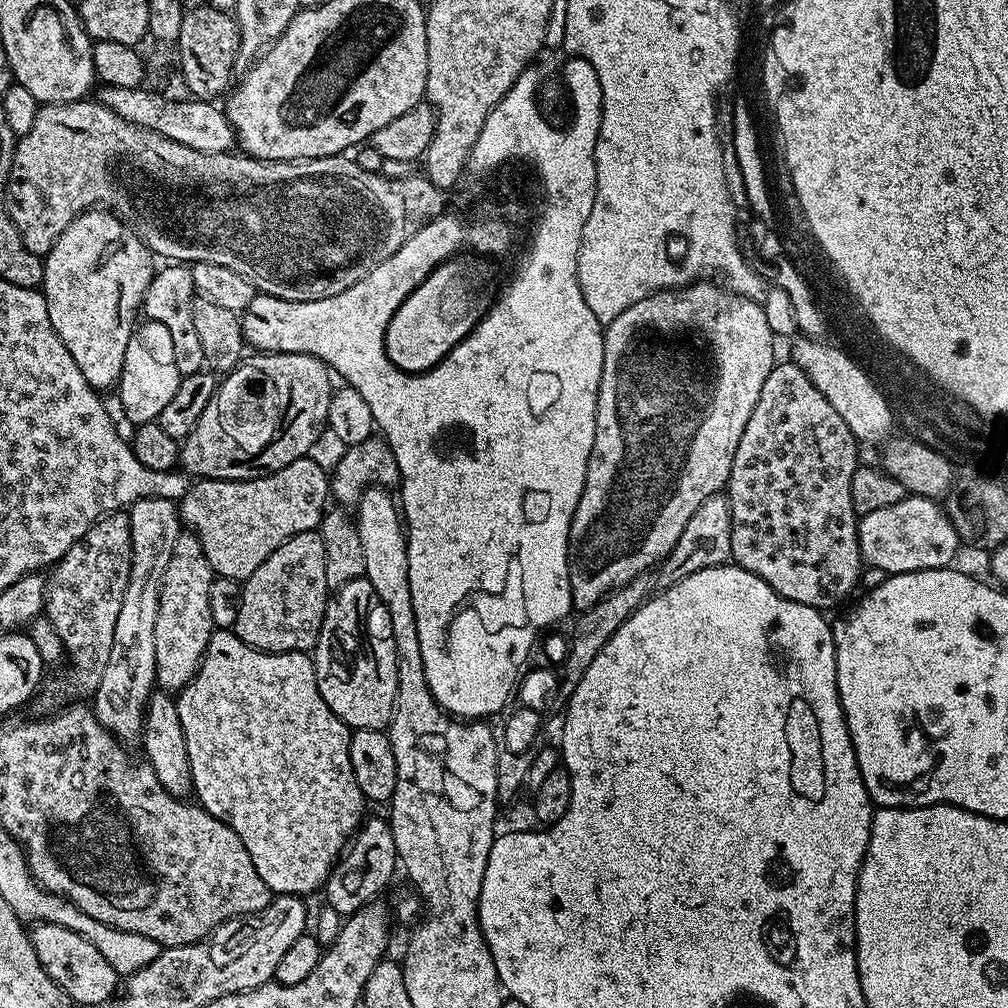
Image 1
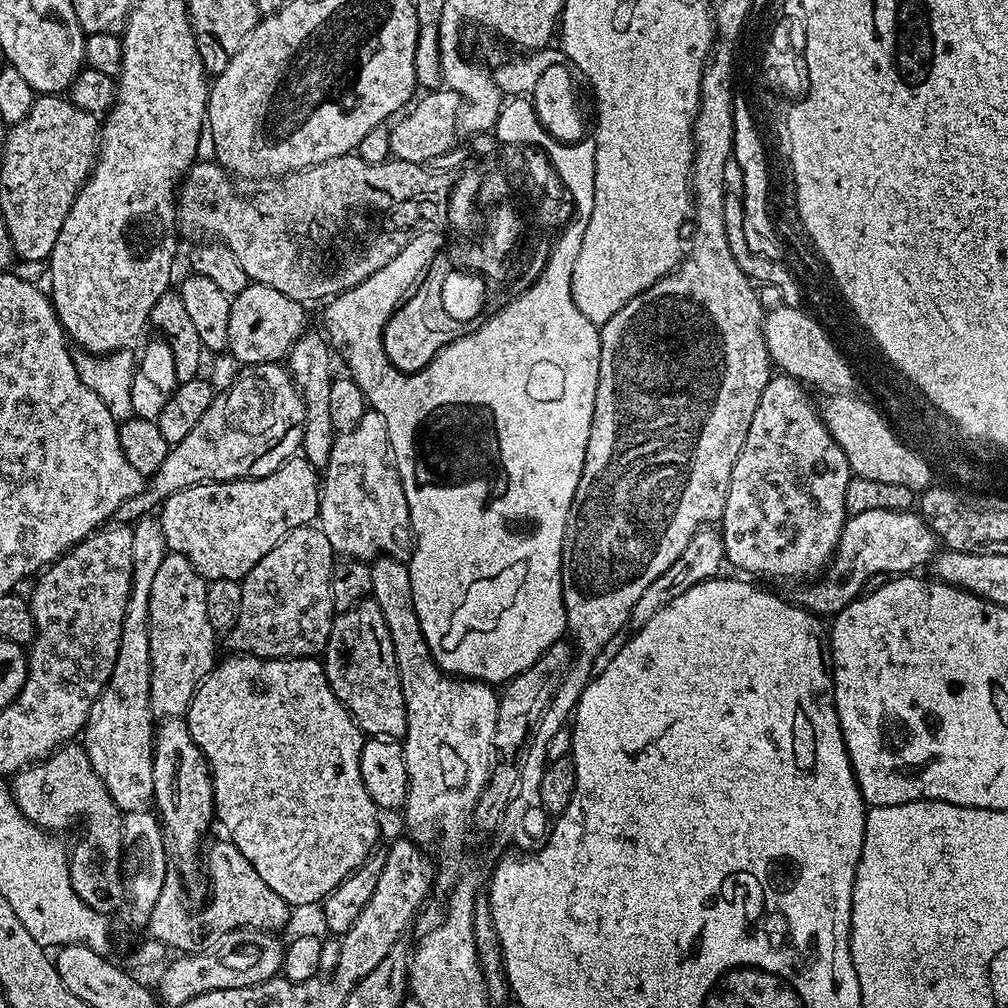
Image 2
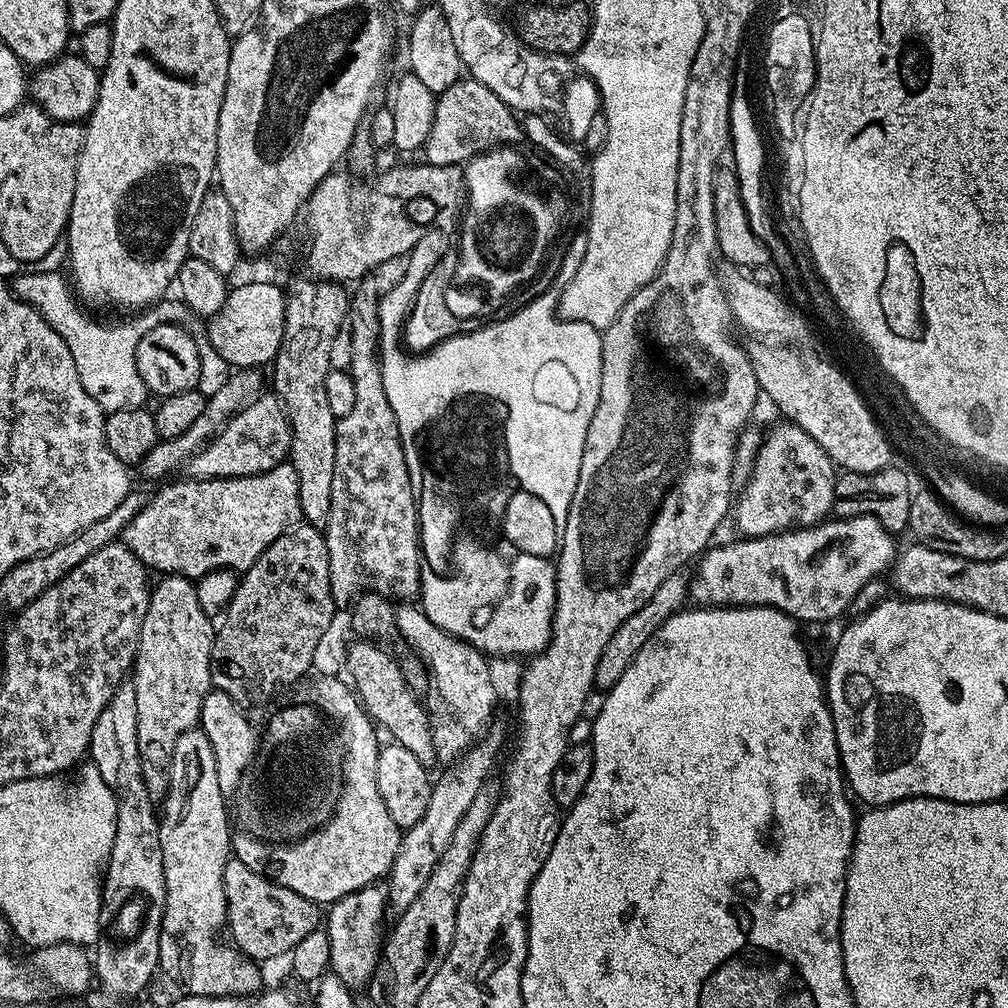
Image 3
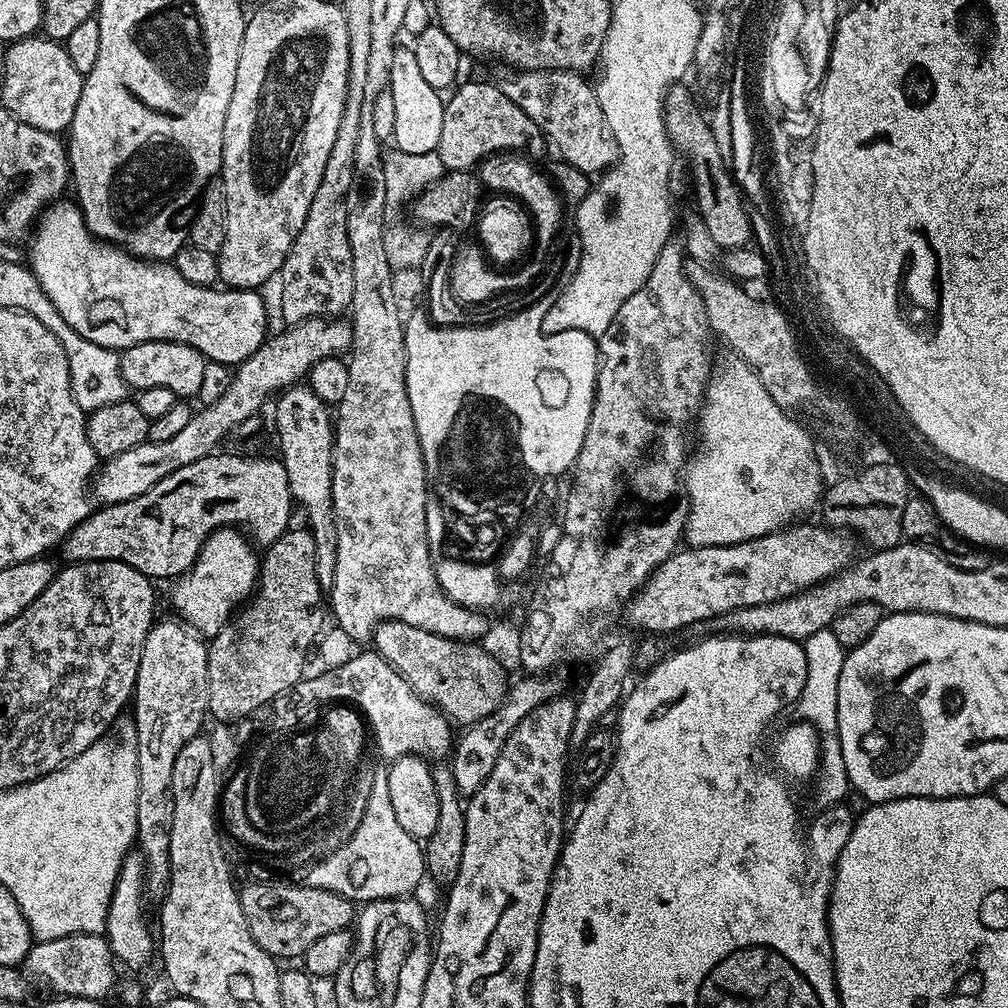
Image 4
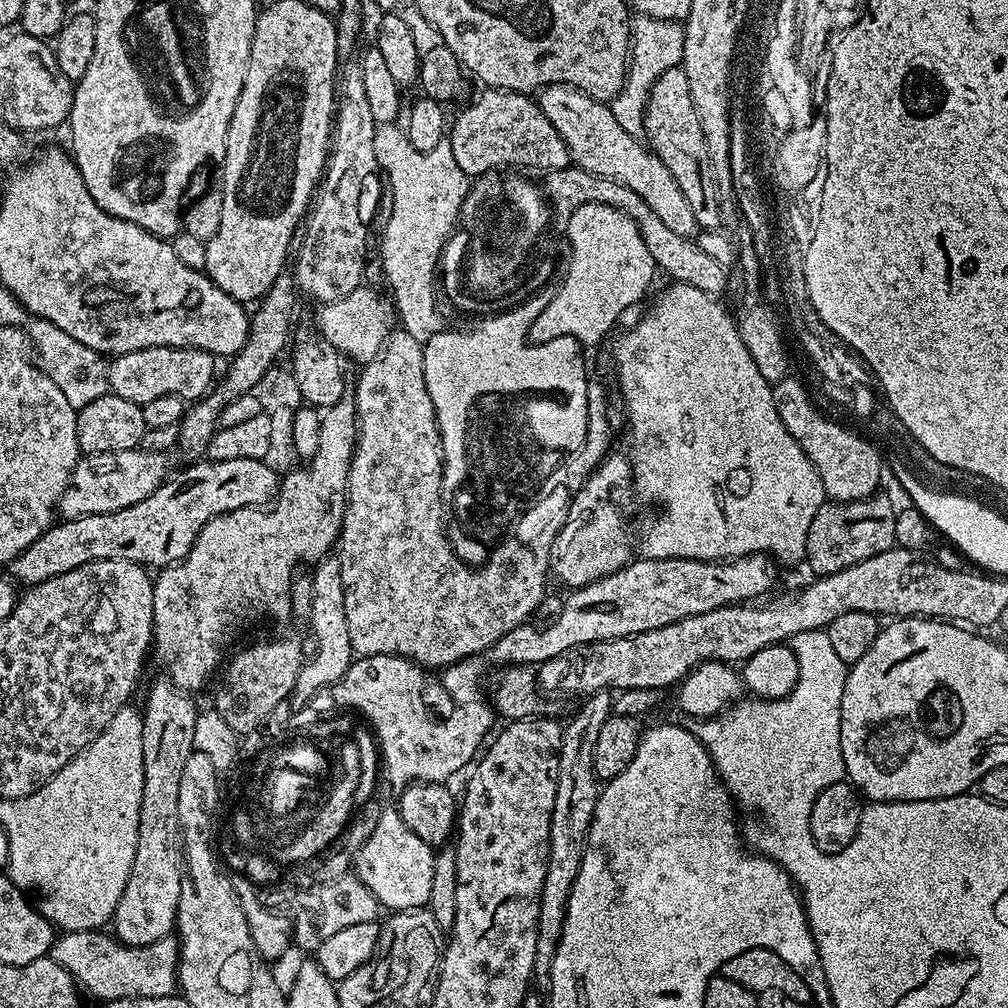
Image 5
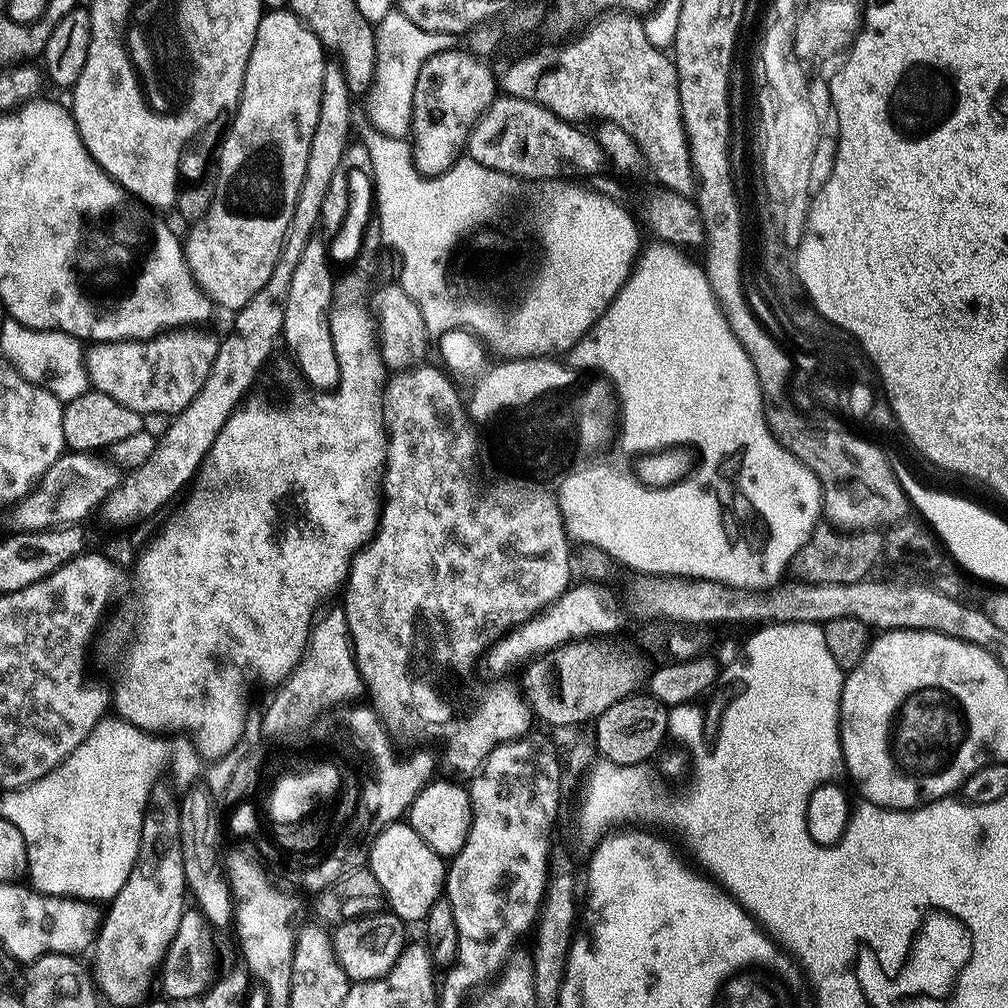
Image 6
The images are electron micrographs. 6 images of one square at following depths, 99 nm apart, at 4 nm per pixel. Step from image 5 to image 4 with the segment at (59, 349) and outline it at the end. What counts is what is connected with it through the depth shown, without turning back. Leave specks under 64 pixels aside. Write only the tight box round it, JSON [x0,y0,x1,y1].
[36,314,129,413]

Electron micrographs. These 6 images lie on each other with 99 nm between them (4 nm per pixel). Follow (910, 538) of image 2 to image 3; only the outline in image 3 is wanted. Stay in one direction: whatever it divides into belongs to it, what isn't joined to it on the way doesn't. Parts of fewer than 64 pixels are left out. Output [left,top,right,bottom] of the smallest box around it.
[690,516,898,624]

